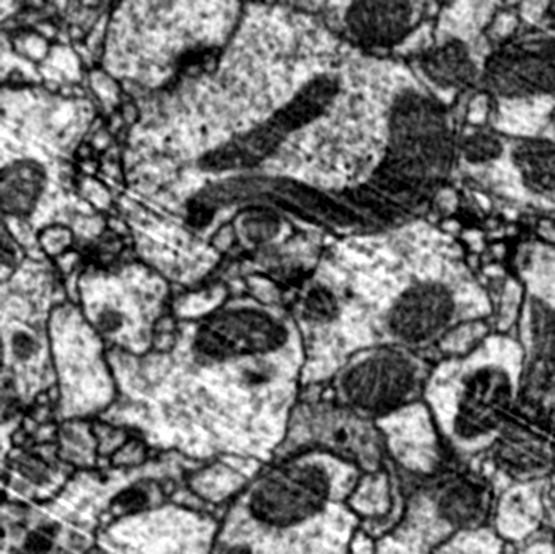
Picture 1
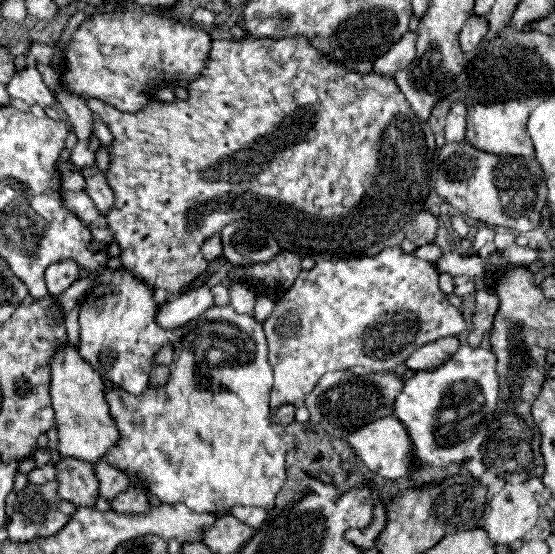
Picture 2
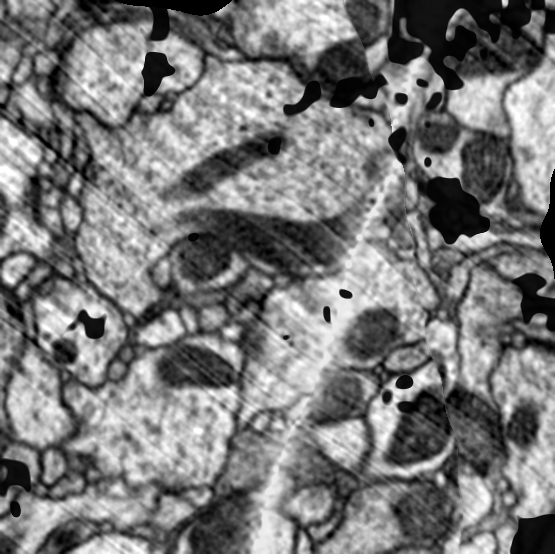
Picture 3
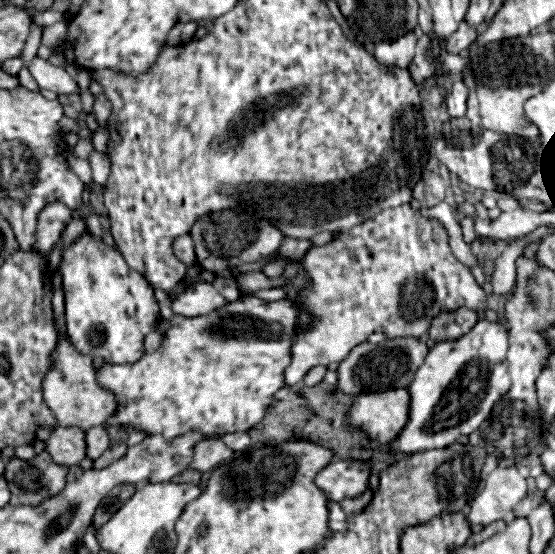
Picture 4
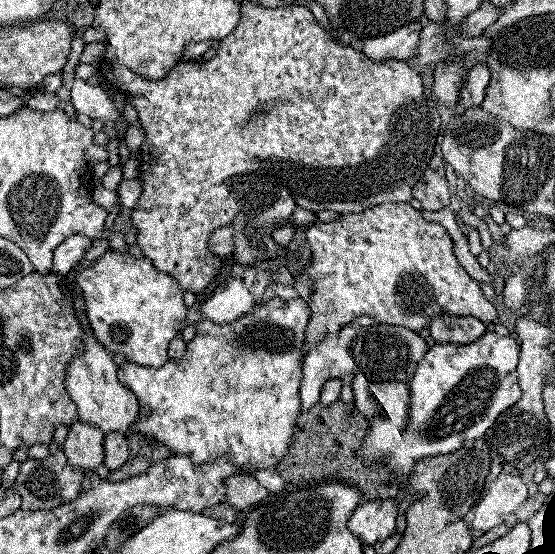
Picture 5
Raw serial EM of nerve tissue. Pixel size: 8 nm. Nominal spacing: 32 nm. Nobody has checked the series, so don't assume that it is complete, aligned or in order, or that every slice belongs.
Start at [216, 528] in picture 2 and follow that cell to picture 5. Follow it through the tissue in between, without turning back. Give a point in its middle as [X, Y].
[243, 492]

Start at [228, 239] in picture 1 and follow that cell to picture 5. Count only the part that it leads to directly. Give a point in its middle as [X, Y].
[220, 242]

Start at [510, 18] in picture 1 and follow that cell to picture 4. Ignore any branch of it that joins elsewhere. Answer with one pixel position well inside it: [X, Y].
[459, 40]

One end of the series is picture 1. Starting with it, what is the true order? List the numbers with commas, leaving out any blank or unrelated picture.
1, 2, 3, 4, 5

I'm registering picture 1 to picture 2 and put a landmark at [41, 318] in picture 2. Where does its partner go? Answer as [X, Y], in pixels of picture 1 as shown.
[39, 279]

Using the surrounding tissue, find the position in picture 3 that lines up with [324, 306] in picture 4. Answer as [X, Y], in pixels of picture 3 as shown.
[271, 351]

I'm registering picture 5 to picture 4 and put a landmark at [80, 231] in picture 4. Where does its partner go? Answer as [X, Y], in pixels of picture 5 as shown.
[102, 254]

